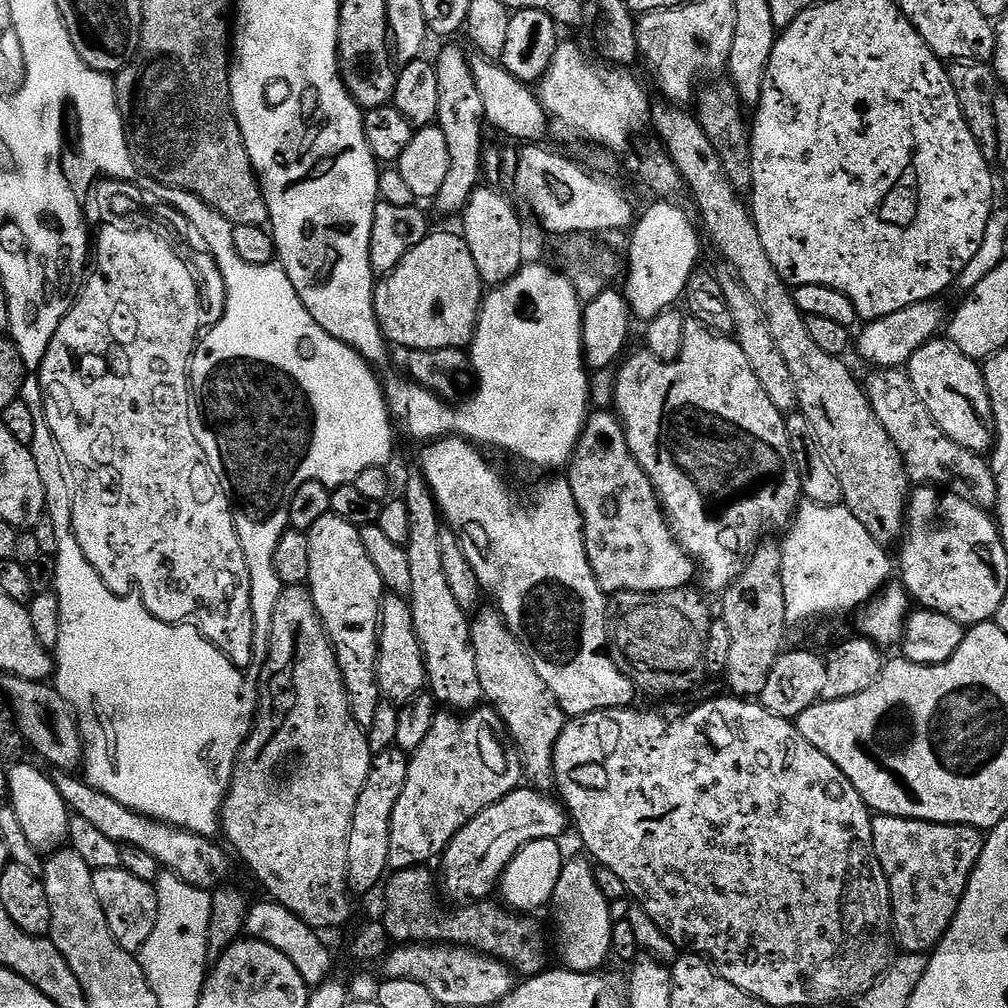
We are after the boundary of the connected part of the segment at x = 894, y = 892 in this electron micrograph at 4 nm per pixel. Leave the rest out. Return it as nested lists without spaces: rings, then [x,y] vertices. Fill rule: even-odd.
[[[877,815],[872,821],[872,841],[878,862],[882,862],[882,870],[888,879],[894,936],[899,947],[901,944],[905,953],[931,953],[947,934],[960,909],[960,899],[966,894],[972,871],[984,849],[985,837],[981,829],[971,828],[968,824],[931,824],[925,820]]]

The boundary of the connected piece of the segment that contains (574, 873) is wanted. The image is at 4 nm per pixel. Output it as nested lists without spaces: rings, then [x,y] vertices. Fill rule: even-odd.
[[[580,856],[565,861],[550,902],[554,906],[561,963],[574,972],[596,972],[611,955],[614,922],[610,918],[610,901],[602,894],[593,863]]]

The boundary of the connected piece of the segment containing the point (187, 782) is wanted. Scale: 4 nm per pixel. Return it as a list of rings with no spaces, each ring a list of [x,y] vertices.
[[[29,378],[24,382],[23,400],[34,410],[34,442],[31,444],[34,466],[38,466],[38,474],[42,477],[42,486],[46,494],[47,519],[52,521],[56,528],[56,587],[54,589],[58,598],[58,610],[62,618],[62,626],[58,630],[58,642],[54,649],[54,687],[62,694],[62,698],[72,707],[76,714],[76,719],[80,726],[80,736],[84,739],[84,758],[82,761],[82,776],[88,781],[90,786],[102,790],[114,802],[122,802],[130,810],[139,812],[142,816],[148,816],[152,820],[158,820],[161,824],[171,824],[173,828],[184,828],[188,832],[193,832],[199,836],[209,838],[215,837],[222,828],[222,813],[224,811],[224,800],[228,796],[228,787],[232,785],[232,775],[236,769],[236,759],[240,757],[242,746],[248,741],[248,736],[252,732],[252,721],[256,719],[256,709],[258,707],[258,696],[248,685],[248,680],[241,669],[228,661],[227,656],[199,632],[193,625],[185,622],[182,624],[168,624],[164,620],[159,620],[144,607],[144,601],[139,598],[128,600],[127,595],[115,596],[106,586],[106,582],[90,566],[86,554],[82,554],[82,546],[78,546],[78,538],[72,529],[72,511],[74,510],[73,481],[70,479],[69,469],[66,467],[64,455],[60,452],[58,442],[50,430],[50,426],[44,417],[44,395],[40,389],[40,381],[36,378]]]

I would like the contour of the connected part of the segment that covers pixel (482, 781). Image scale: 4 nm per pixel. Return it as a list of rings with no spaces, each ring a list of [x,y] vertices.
[[[477,706],[464,715],[456,715],[448,710],[437,711],[434,726],[430,726],[430,734],[422,741],[422,746],[410,754],[406,770],[406,786],[402,786],[402,794],[394,806],[394,814],[390,818],[390,850],[388,851],[388,867],[392,872],[401,872],[407,868],[419,868],[431,865],[431,860],[443,857],[446,846],[486,806],[494,806],[506,794],[510,794],[522,784],[522,765],[520,753],[510,743],[504,731],[504,723],[491,706]]]

